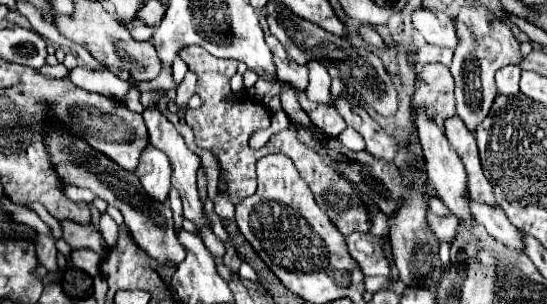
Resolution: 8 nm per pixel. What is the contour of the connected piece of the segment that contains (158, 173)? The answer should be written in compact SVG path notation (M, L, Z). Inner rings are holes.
M148 145L142 159L140 159L140 165L136 169L136 175L140 177L140 183L144 187L144 191L154 199L154 201L160 201L164 203L168 199L168 191L170 191L170 175L172 175L172 169L170 169L170 161L168 157Z

